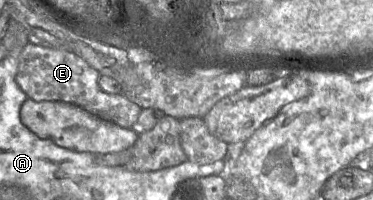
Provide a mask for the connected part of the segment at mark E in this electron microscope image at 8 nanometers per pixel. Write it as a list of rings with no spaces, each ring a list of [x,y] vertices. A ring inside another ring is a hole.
[[[28,43],[22,50],[16,82],[28,98],[35,101],[56,101],[74,104],[103,120],[123,128],[136,129],[142,108],[122,94],[109,94],[99,86],[100,74],[78,55]]]

